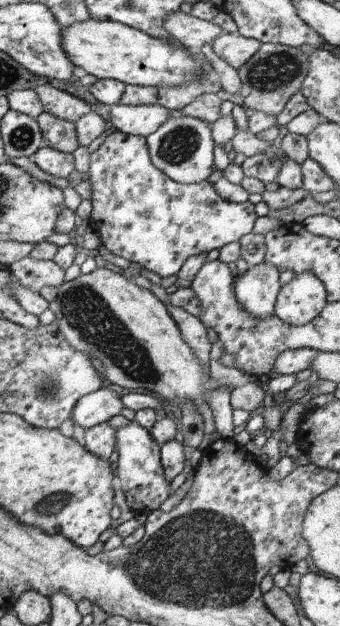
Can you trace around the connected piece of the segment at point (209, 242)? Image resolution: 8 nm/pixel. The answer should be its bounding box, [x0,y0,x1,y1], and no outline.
[88,131,257,278]

